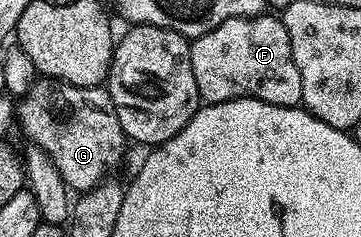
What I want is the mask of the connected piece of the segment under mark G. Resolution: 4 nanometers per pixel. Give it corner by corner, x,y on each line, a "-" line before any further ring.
40,76
17,102
20,103
16,106
16,118
25,136
56,166
69,191
94,188
111,171
111,166
119,164
126,139
107,89
75,86

